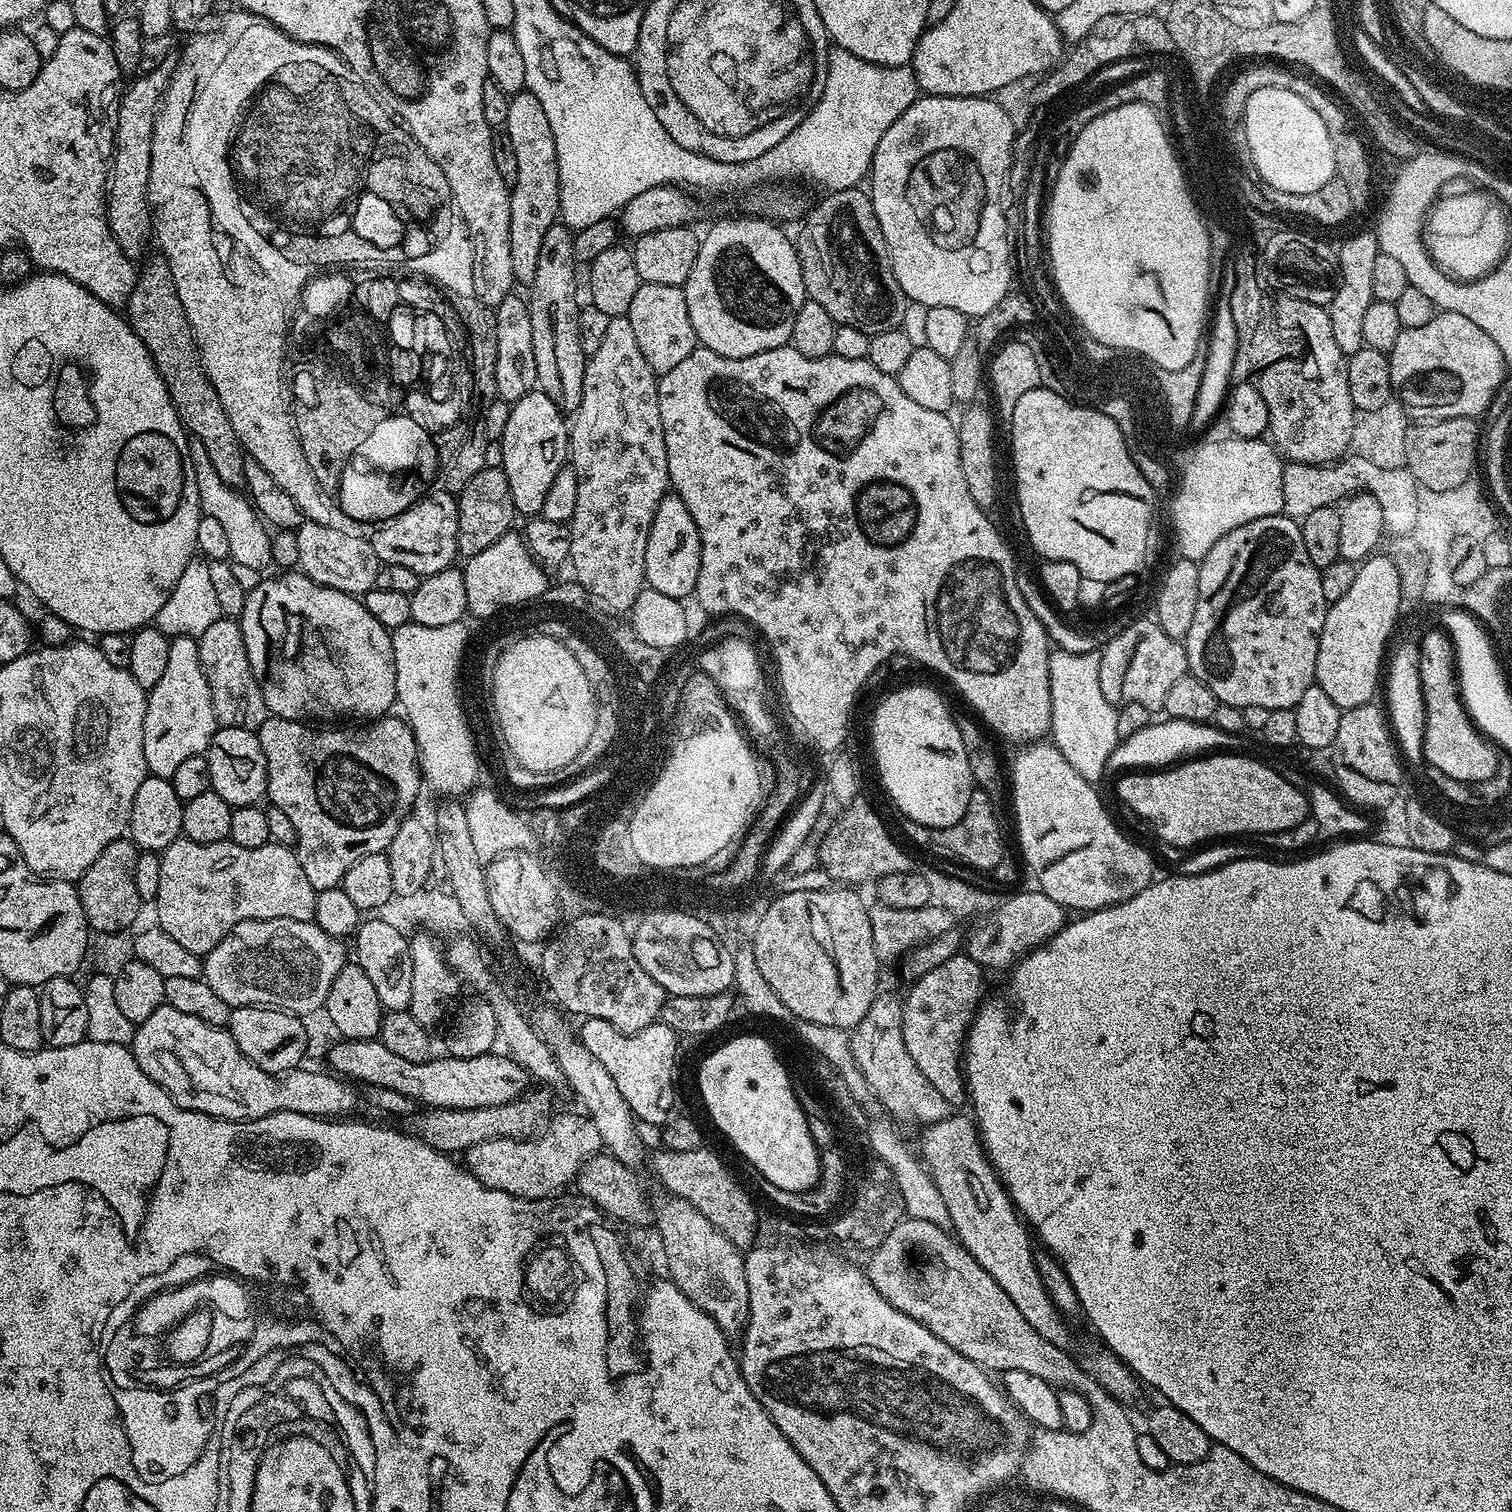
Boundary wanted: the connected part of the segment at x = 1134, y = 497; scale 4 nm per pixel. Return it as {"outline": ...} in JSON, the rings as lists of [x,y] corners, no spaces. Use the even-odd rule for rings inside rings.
{"outline":[[[1031,392],[1020,400],[1020,408],[1014,410],[1014,456],[1020,463],[1020,501],[1022,512],[1028,520],[1028,532],[1036,539],[1036,549],[1048,552],[1051,560],[1072,562],[1086,579],[1097,579],[1108,585],[1112,580],[1123,575],[1139,573],[1144,564],[1144,555],[1148,552],[1148,531],[1152,528],[1152,494],[1154,488],[1142,476],[1142,471],[1130,458],[1130,453],[1120,444],[1120,432],[1104,420],[1104,416],[1096,416],[1096,412],[1083,412],[1080,408],[1068,408],[1064,400],[1056,400],[1056,396],[1048,396],[1048,392]]]}

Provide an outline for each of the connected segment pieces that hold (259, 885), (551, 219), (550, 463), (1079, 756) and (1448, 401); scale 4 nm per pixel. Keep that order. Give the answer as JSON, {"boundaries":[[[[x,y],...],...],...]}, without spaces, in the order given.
{"boundaries":[[[[181,838],[174,842],[170,842],[170,846],[166,846],[163,852],[159,853],[159,858],[160,874],[158,876],[158,894],[154,901],[154,907],[156,907],[155,923],[166,934],[170,934],[170,938],[176,939],[181,946],[186,946],[186,950],[190,950],[195,956],[201,958],[207,956],[210,950],[214,950],[214,946],[218,946],[218,942],[222,942],[222,938],[226,938],[226,934],[230,930],[234,930],[234,926],[238,926],[238,922],[246,922],[247,920],[269,920],[270,918],[312,920],[317,890],[314,886],[310,886],[310,881],[306,878],[306,873],[302,871],[302,866],[298,862],[295,851],[287,844],[270,842],[266,846],[247,848],[246,846],[238,846],[229,839],[223,840],[222,842],[199,844],[193,840]]],[[[527,90],[516,93],[509,102],[504,123],[506,133],[518,158],[518,180],[510,187],[510,259],[514,265],[516,284],[531,286],[538,270],[538,253],[542,237],[560,215],[560,183],[554,146],[554,130],[546,119],[542,102]]],[[[534,390],[522,398],[518,398],[512,404],[510,418],[506,418],[506,430],[501,434],[498,441],[500,447],[500,460],[506,482],[510,482],[510,498],[514,498],[514,506],[517,513],[524,518],[539,517],[542,510],[542,502],[546,498],[546,490],[550,490],[550,482],[558,475],[558,470],[566,466],[570,456],[568,437],[570,435],[570,424],[565,413],[560,411],[546,393]]],[[[1059,650],[1049,655],[1050,662],[1050,710],[1052,711],[1051,743],[1082,774],[1082,778],[1100,782],[1106,776],[1108,759],[1114,754],[1118,738],[1117,705],[1106,702],[1102,694],[1102,682],[1098,682],[1100,653],[1072,654]]],[[[1437,311],[1434,322],[1427,326],[1401,328],[1398,342],[1394,342],[1388,353],[1390,362],[1390,378],[1395,395],[1409,413],[1421,421],[1445,420],[1446,418],[1462,418],[1470,416],[1480,418],[1489,411],[1506,377],[1504,355],[1498,350],[1494,338],[1486,334],[1479,326],[1474,326],[1470,318],[1462,318],[1462,314]]]]}

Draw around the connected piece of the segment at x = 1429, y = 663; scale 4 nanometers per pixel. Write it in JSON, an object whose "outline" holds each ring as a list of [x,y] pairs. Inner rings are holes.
{"outline":[[[1440,626],[1429,632],[1427,629],[1420,637],[1420,677],[1426,710],[1424,747],[1431,756],[1429,763],[1464,783],[1478,783],[1493,776],[1498,761],[1497,749],[1485,739],[1464,707],[1457,683],[1455,646]]]}

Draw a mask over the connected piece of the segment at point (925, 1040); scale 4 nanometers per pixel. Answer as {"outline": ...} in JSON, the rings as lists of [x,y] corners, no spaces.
{"outline":[[[967,954],[951,956],[942,966],[934,966],[922,978],[911,981],[908,997],[903,997],[902,1010],[902,1042],[906,1042],[906,1050],[910,1058],[914,1058],[914,1066],[926,1074],[926,1082],[942,1094],[949,1105],[966,1096],[966,1081],[962,1071],[962,1053],[964,1041],[968,1034],[973,1016],[978,1005],[985,999],[985,969]]]}

